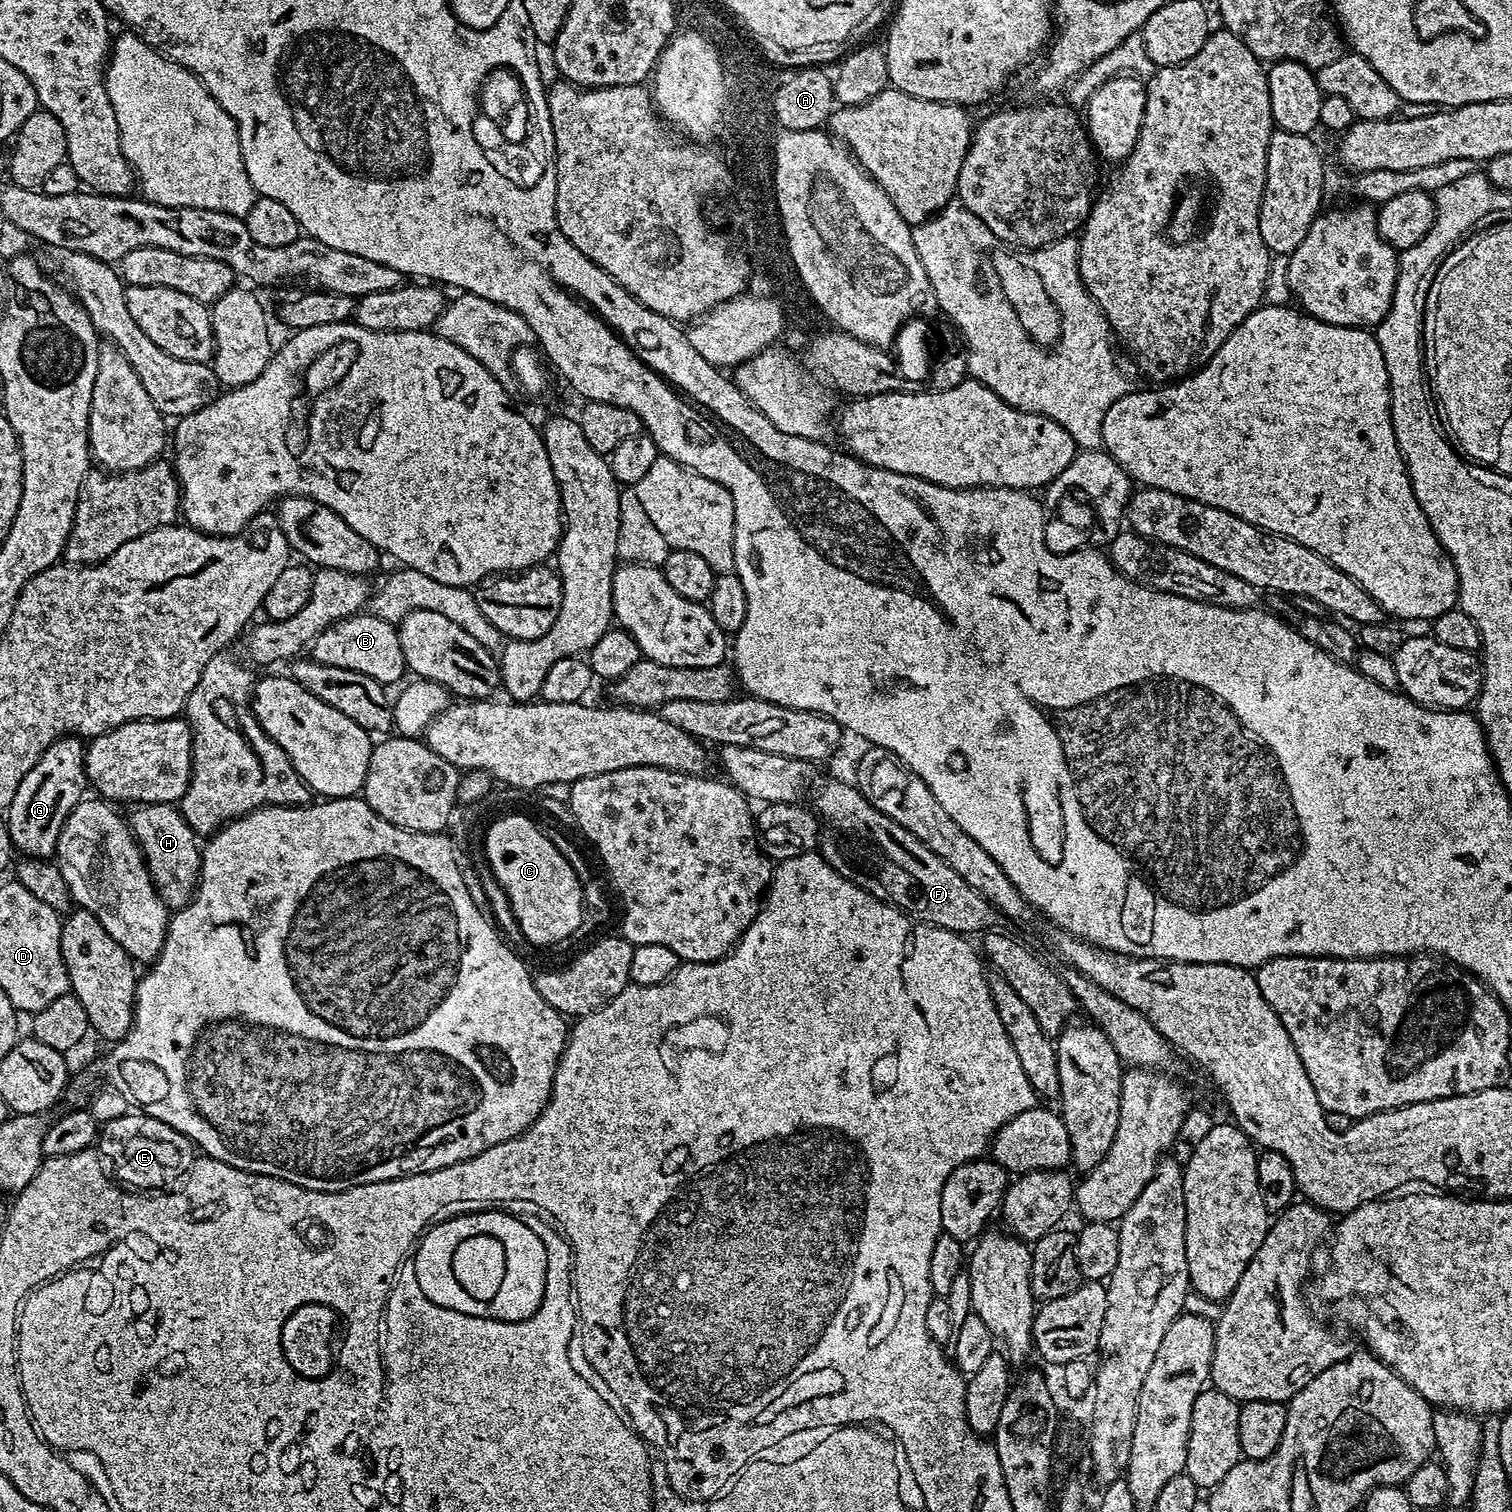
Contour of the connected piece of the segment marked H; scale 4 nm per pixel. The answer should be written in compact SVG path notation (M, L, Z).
M137 804L131 809L127 824L140 844L153 886L162 902L170 910L185 908L196 894L200 882L200 858L202 844L181 814L179 807L170 804Z

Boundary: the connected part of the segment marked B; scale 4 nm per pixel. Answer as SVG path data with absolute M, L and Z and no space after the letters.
M371 614L347 616L320 632L310 645L311 659L326 666L342 666L342 670L358 670L385 686L393 686L406 676L402 642L397 625Z

